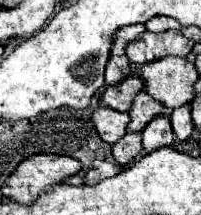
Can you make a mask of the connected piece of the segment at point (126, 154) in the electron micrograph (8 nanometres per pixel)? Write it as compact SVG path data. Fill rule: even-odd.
M127 134L123 136L123 140L119 140L113 146L113 158L119 166L127 166L133 160L137 160L143 154L143 146L141 146L141 134Z

